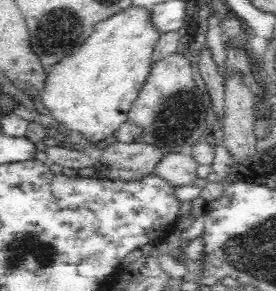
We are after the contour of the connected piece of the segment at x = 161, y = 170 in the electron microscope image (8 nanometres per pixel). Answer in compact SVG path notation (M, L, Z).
M169 153L164 155L156 164L153 175L171 185L189 185L197 179L197 165L189 156L189 153Z

